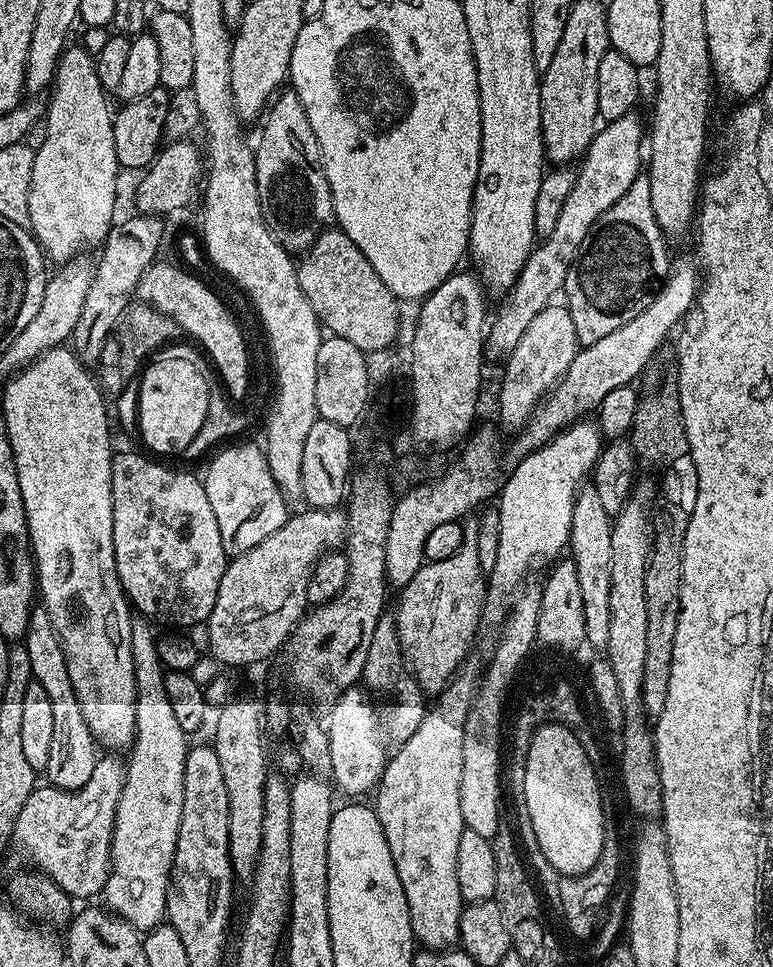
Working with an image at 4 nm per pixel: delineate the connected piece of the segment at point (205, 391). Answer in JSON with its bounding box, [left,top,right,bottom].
[138,356,210,454]

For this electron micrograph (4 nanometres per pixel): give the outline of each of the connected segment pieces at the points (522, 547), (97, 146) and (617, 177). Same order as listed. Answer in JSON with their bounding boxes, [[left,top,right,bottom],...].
[[482,418,601,625],[29,46,122,266],[484,111,646,365]]

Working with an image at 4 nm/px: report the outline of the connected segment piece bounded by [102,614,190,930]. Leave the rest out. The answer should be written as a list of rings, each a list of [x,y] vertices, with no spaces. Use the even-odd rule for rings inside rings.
[[[132,616],[130,650],[136,682],[136,737],[127,753],[124,785],[112,831],[112,869],[102,893],[103,907],[137,930],[155,928],[168,910],[168,883],[174,846],[178,846],[178,826],[182,826],[182,782],[190,747],[189,733],[178,726],[166,695],[166,669],[156,649],[155,630],[148,617]]]

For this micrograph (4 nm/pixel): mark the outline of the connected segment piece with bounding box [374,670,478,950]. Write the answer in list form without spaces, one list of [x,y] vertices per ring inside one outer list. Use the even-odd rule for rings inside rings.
[[[461,671],[452,677],[448,682],[448,687],[439,693],[436,705],[429,707],[422,718],[422,724],[406,742],[395,749],[396,753],[391,753],[390,759],[385,763],[384,772],[380,775],[378,791],[375,793],[376,801],[374,807],[378,814],[378,822],[382,822],[382,830],[386,834],[386,842],[390,846],[390,858],[394,858],[394,866],[398,870],[398,882],[402,882],[402,890],[406,894],[406,906],[410,910],[410,922],[412,923],[412,934],[417,941],[420,940],[425,949],[428,950],[448,950],[459,941],[460,938],[460,915],[463,914],[466,901],[462,898],[460,887],[458,886],[458,870],[456,869],[456,859],[458,858],[458,842],[462,842],[464,833],[464,819],[462,818],[462,802],[460,801],[460,787],[462,786],[462,738],[464,737],[464,723],[468,713],[468,705],[472,703],[472,697],[476,695],[476,685],[478,683],[477,673]]]

